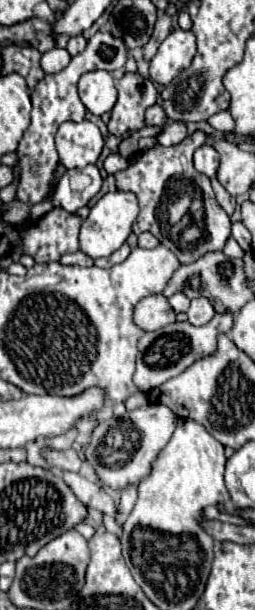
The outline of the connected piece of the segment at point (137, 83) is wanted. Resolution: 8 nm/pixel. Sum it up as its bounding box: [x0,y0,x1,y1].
[108,73,158,137]

